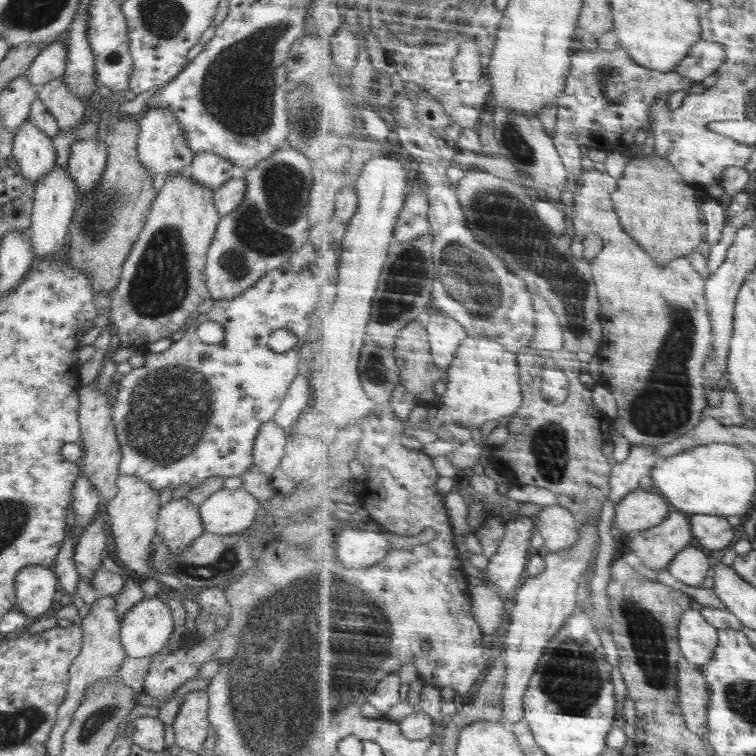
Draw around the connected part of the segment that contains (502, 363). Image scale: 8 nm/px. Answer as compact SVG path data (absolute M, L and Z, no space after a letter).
M469 337L458 350L457 359L449 370L448 389L442 395L441 407L447 413L448 420L456 422L469 430L484 426L490 420L500 420L516 415L525 402L523 387L521 384L521 369L519 354L510 351L504 344L490 338Z

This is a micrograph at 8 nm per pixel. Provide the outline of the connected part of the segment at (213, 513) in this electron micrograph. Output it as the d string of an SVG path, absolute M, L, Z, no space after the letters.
M242 486L235 490L222 487L198 509L205 531L229 535L254 527L264 506Z

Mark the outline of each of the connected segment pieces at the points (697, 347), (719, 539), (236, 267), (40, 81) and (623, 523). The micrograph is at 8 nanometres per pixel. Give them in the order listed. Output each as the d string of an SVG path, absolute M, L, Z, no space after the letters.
M593 169L584 172L578 180L574 209L570 212L570 218L577 228L573 253L579 259L586 258L584 240L590 234L600 234L606 242L598 258L592 260L598 292L602 296L603 309L606 310L601 320L614 326L606 328L610 336L606 336L606 351L602 352L602 360L606 360L606 376L602 382L618 402L618 428L629 443L632 446L646 444L660 448L692 432L710 409L704 372L712 348L714 328L707 300L707 281L688 258L678 258L666 268L658 266L654 258L624 230L612 202L612 194L618 190L620 182L617 177L607 171Z
M697 513L691 520L696 543L711 551L726 550L737 537L736 528L725 516Z
M286 145L246 171L243 177L246 181L244 198L234 212L221 217L207 252L205 275L212 299L232 299L240 296L240 293L243 293L267 272L280 268L282 262L288 261L306 242L315 240L318 232L309 223L307 215L313 180L312 164L316 163Z
M64 39L43 46L26 72L27 79L39 88L51 80L60 78L66 70L67 50Z
M640 488L617 506L615 524L623 535L637 534L662 524L670 513L670 502L666 496Z

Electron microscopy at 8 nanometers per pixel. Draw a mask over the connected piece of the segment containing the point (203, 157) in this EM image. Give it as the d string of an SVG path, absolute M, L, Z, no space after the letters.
M199 152L193 155L188 167L188 177L211 191L232 178L233 164L215 152Z

